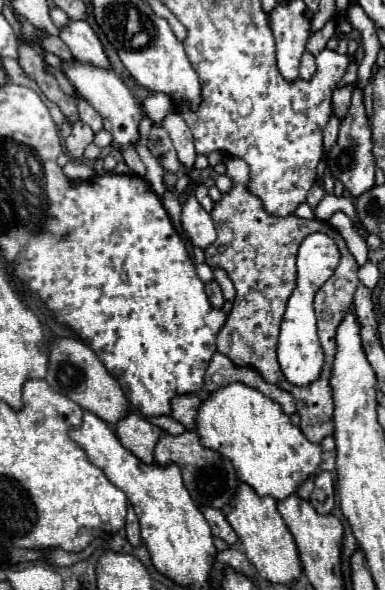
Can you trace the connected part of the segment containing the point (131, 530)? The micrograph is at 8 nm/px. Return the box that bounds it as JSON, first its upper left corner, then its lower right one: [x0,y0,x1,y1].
[126,508,142,548]

